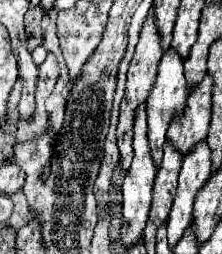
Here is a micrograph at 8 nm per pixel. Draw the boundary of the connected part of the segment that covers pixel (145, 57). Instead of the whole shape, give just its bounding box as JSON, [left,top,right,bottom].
[116,16,162,172]

